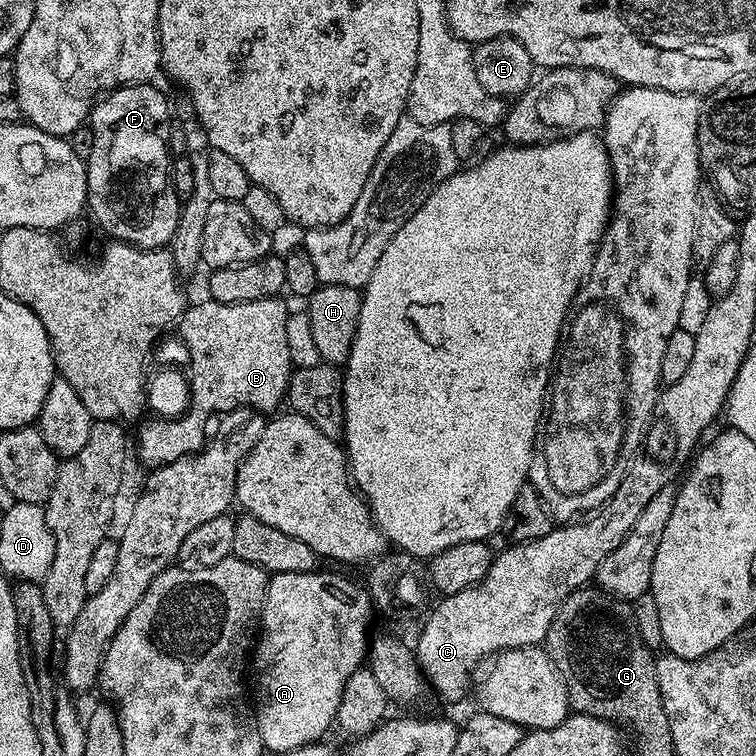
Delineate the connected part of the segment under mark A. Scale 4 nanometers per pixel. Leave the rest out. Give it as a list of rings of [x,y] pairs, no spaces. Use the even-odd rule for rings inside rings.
[[[317,570],[314,572],[303,572],[302,574],[294,574],[293,572],[275,573],[268,581],[268,589],[266,590],[266,598],[264,599],[264,608],[260,612],[260,622],[258,625],[258,639],[254,644],[254,664],[256,660],[256,680],[260,685],[257,686],[256,692],[260,695],[260,701],[255,701],[254,711],[256,713],[256,721],[258,722],[258,734],[262,738],[265,749],[269,753],[280,752],[287,754],[290,750],[298,750],[307,744],[315,744],[323,741],[324,736],[328,732],[328,727],[333,727],[336,719],[336,711],[338,710],[338,702],[342,698],[342,690],[346,686],[346,682],[350,678],[350,674],[354,674],[357,668],[365,663],[368,646],[370,643],[370,631],[368,632],[368,623],[372,620],[372,612],[374,613],[374,605],[371,595],[363,587],[360,588],[352,580],[347,580],[344,576],[339,576],[336,572],[323,572]]]

